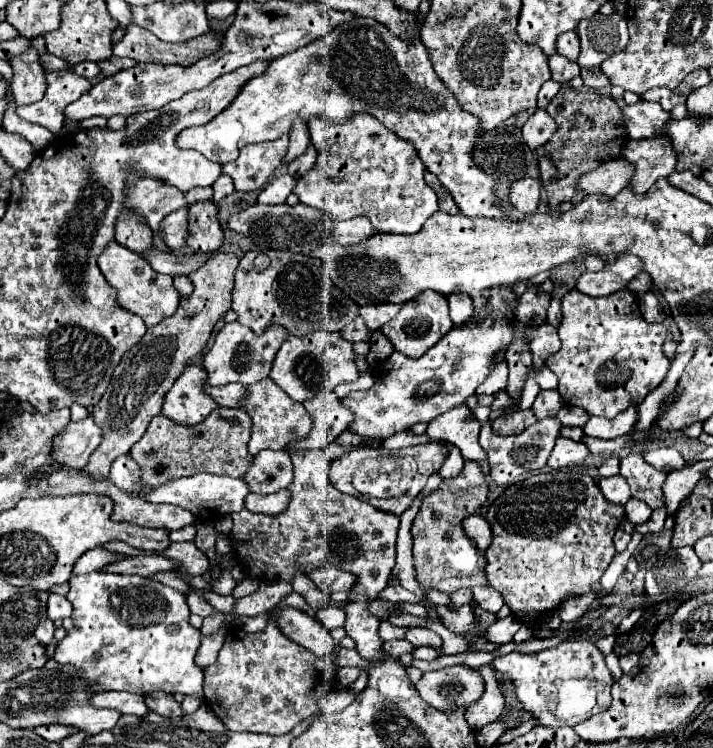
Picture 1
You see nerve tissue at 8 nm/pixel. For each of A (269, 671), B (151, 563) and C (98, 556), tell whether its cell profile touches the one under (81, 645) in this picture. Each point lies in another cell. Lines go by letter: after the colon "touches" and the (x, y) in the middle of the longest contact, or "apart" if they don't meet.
A: touches (202, 684)
B: touches (126, 574)
C: touches (86, 572)

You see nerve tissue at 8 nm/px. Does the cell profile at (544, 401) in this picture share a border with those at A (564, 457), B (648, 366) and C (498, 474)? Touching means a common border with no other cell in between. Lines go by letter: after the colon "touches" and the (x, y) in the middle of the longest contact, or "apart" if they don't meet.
A: apart
B: touches (560, 396)
C: touches (546, 417)

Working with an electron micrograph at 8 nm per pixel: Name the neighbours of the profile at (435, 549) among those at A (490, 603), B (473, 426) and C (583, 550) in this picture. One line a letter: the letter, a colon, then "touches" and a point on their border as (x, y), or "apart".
A: touches (479, 585)
B: touches (472, 460)
C: touches (484, 569)

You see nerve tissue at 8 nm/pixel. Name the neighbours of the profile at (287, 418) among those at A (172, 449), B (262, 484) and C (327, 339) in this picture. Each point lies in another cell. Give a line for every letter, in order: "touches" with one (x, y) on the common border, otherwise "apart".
A: touches (251, 432)
B: touches (269, 449)
C: touches (284, 391)

